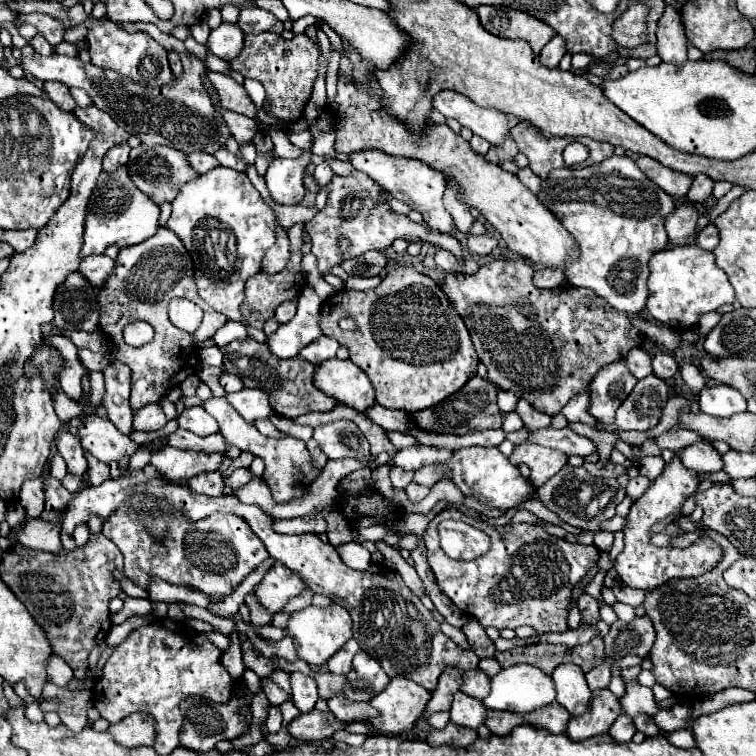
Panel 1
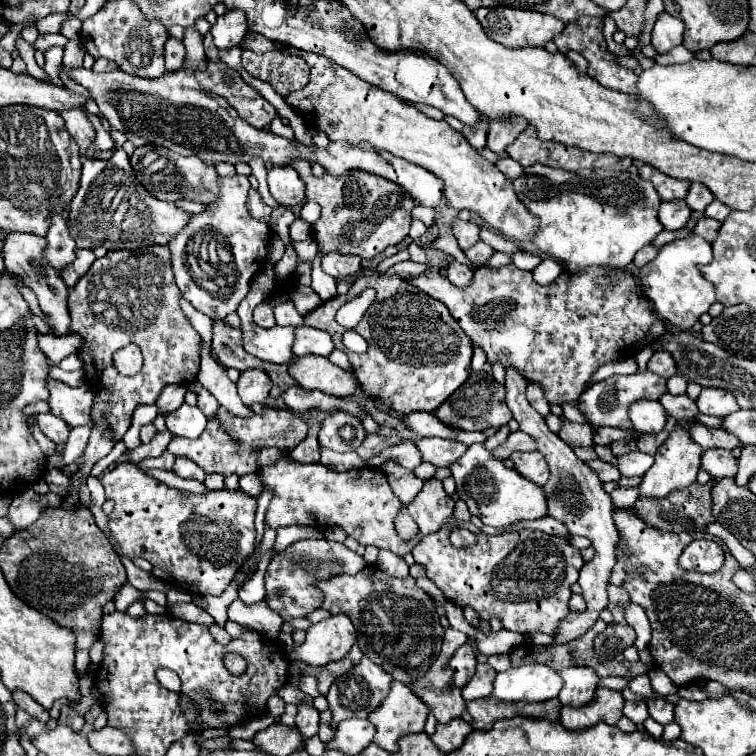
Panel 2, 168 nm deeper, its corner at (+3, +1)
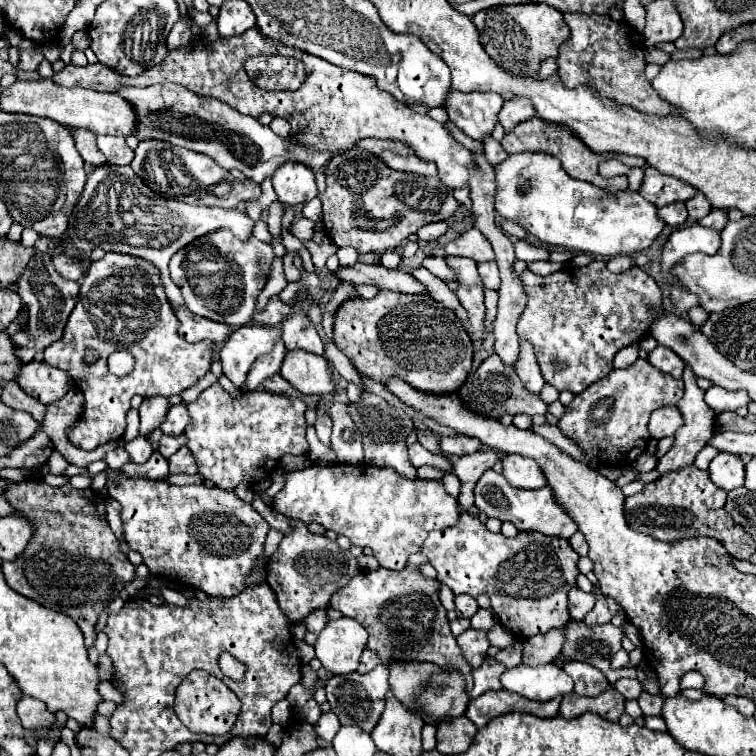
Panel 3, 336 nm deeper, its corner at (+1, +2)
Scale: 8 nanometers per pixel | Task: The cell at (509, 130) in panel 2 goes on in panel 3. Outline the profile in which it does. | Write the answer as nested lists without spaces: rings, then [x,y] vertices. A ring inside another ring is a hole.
[[[514,97],[510,101],[504,101],[504,105],[498,113],[498,121],[502,123],[504,131],[510,131],[516,123],[520,123],[524,119],[532,119],[534,115],[536,115],[536,109],[534,109],[530,99]]]

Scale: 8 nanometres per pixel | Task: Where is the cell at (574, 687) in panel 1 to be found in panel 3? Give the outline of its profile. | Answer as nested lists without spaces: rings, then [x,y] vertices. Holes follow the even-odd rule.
[[[568,661],[564,665],[564,671],[574,679],[574,693],[578,693],[578,695],[596,697],[602,691],[606,691],[606,687],[608,687],[606,675],[588,663]]]

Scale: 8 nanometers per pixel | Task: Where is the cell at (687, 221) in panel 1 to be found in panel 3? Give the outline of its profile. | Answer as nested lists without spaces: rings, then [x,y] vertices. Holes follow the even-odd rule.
[[[670,203],[670,205],[664,205],[658,209],[658,215],[660,219],[664,219],[666,225],[670,227],[678,227],[686,221],[688,213],[686,213],[686,205],[684,203]]]

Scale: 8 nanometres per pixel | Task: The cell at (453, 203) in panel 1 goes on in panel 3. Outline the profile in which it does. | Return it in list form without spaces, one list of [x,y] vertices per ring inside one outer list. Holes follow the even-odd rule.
[[[471,228],[459,238],[447,242],[444,250],[449,255],[470,257],[476,263],[484,263],[484,261],[494,261],[496,259],[494,251],[492,251],[492,245],[476,228]]]

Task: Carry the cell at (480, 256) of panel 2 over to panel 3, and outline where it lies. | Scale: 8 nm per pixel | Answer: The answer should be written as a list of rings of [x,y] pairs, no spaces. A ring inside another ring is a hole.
[[[478,263],[478,271],[480,271],[480,279],[486,287],[490,287],[494,291],[500,289],[500,275],[498,275],[496,263]]]

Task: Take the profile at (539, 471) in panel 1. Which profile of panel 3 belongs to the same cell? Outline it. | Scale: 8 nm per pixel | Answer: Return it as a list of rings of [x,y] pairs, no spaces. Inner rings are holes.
[[[506,455],[502,459],[502,475],[516,489],[540,489],[546,485],[540,467],[536,467],[532,459],[524,459],[522,455]]]

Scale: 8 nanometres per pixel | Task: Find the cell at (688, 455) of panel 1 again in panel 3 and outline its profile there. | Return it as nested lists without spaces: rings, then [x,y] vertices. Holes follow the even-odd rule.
[[[732,453],[716,455],[708,467],[708,473],[712,483],[724,491],[732,491],[744,485],[744,463],[738,455]]]

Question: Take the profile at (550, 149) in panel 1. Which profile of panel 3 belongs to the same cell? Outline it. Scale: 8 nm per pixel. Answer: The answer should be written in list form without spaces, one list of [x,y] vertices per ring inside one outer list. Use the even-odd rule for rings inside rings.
[[[532,117],[532,119],[528,119],[528,121],[518,123],[510,133],[504,135],[502,147],[504,147],[506,153],[522,153],[522,151],[544,151],[544,153],[550,153],[550,155],[554,155],[554,157],[560,159],[562,169],[564,169],[570,177],[580,179],[580,181],[588,181],[588,183],[592,183],[592,185],[596,185],[596,187],[600,187],[600,189],[604,187],[604,191],[608,191],[608,193],[610,193],[610,191],[614,193],[614,191],[628,189],[628,177],[626,177],[626,175],[620,175],[620,177],[614,177],[614,179],[604,179],[604,177],[600,177],[600,175],[598,175],[598,165],[600,165],[602,161],[614,157],[614,159],[620,159],[626,167],[644,167],[644,165],[646,165],[646,161],[640,159],[640,157],[616,155],[616,153],[614,153],[614,155],[594,153],[594,151],[590,151],[568,127],[546,123],[546,121],[542,121],[540,117]]]

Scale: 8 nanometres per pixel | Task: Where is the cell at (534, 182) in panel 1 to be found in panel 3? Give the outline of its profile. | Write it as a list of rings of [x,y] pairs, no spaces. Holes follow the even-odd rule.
[[[486,135],[484,141],[482,141],[482,145],[484,145],[486,159],[488,159],[492,165],[496,165],[496,163],[500,163],[500,161],[504,161],[504,159],[508,157],[508,153],[502,149],[502,145],[500,145],[496,139],[492,139],[492,135]]]

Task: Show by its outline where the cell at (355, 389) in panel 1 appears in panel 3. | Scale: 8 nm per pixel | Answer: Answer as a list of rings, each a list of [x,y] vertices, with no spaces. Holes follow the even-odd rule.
[[[302,349],[286,353],[280,375],[302,395],[328,395],[336,387],[328,361]]]

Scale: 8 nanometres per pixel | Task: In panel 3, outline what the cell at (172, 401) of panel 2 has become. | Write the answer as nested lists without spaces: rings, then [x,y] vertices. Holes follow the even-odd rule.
[[[146,397],[140,405],[140,435],[148,435],[152,433],[156,427],[160,427],[160,423],[164,421],[164,415],[168,411],[170,403],[166,397]]]

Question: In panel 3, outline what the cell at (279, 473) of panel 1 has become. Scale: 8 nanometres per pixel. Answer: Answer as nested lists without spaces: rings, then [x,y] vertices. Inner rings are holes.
[[[310,465],[302,471],[292,471],[286,475],[284,489],[274,499],[274,511],[302,519],[308,523],[320,523],[326,529],[336,531],[338,535],[346,535],[352,545],[370,547],[372,555],[378,559],[380,567],[400,571],[412,553],[418,553],[424,539],[430,531],[452,527],[460,515],[458,501],[444,491],[442,481],[422,481],[422,479],[406,479],[398,475],[392,467],[374,467],[374,465]]]

